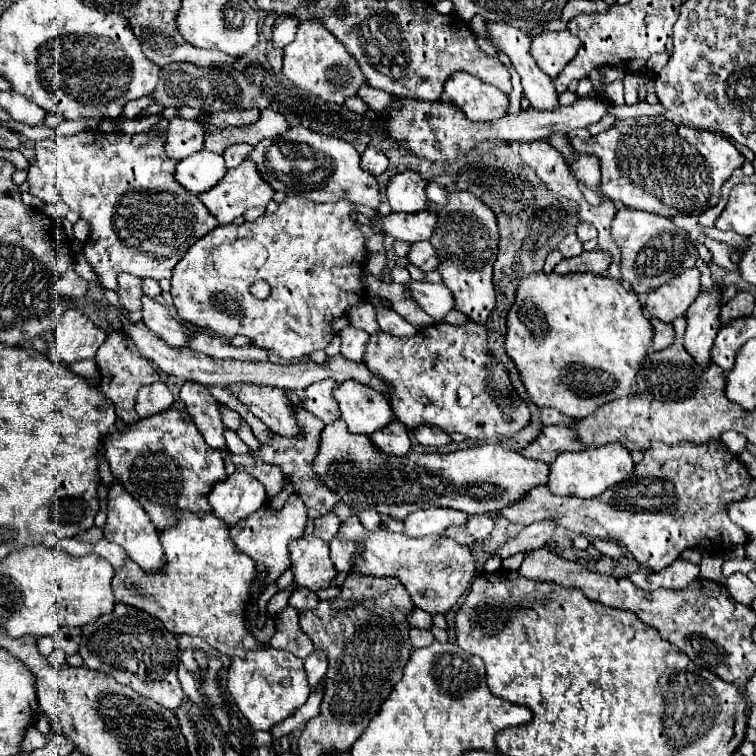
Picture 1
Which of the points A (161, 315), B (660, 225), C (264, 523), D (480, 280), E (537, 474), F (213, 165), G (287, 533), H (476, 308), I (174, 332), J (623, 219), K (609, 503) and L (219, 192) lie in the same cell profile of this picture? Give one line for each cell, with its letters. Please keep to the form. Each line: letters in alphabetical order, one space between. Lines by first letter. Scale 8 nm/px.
A I
B J
C G
D H
E
F
K
L

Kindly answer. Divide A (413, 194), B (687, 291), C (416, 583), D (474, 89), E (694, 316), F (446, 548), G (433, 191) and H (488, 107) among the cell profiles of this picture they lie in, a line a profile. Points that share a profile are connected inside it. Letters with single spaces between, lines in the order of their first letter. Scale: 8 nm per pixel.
A
B
C F
D H
E
G

